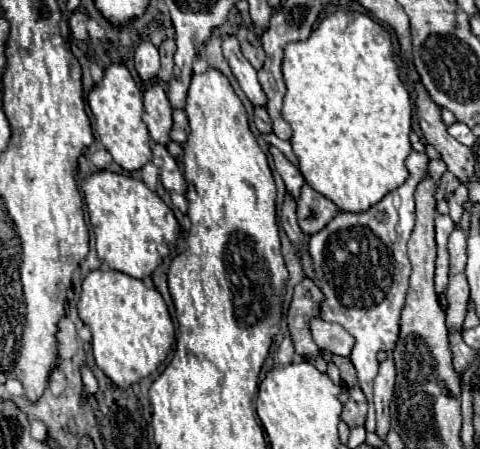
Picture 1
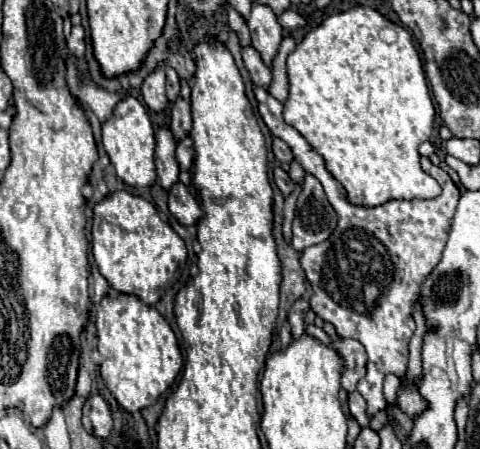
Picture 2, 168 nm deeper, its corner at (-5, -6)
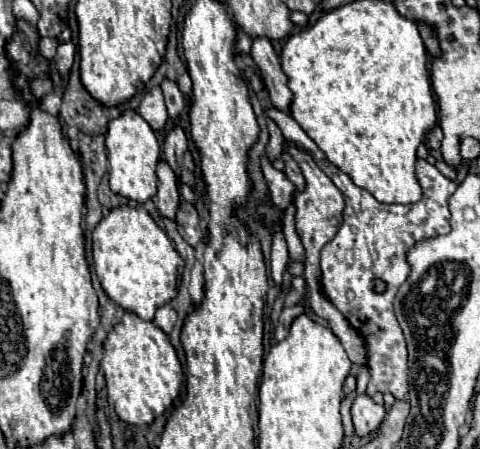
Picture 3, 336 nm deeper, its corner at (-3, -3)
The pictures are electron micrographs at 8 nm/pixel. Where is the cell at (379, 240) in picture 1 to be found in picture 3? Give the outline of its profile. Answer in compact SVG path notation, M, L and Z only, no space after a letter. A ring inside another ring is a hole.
M266 107L264 113L266 117L276 121L284 139L288 139L288 143L296 143L296 147L308 151L314 157L318 167L334 181L334 185L344 195L346 209L344 209L342 225L336 237L324 245L320 257L322 291L330 299L330 303L348 319L352 327L356 327L356 331L366 341L368 367L372 375L368 383L368 395L382 391L382 393L392 393L396 399L404 399L408 393L408 351L406 351L404 335L392 311L394 295L398 287L404 283L404 279L408 277L408 261L404 259L404 251L408 251L408 247L412 247L412 243L420 239L446 235L450 231L448 199L456 191L458 183L446 179L426 159L418 159L416 179L422 187L422 199L412 205L380 203L372 197L372 193L368 193L362 187L356 187L346 173L334 167L326 159L326 155L318 149L318 145L306 135L306 131L290 115L280 115L280 111L272 111L272 107ZM376 277L386 281L388 285L386 293L372 291L372 281Z

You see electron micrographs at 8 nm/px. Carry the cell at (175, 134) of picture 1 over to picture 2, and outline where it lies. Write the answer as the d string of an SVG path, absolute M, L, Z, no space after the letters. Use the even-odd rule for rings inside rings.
M186 136L186 138L182 138L182 140L178 142L178 146L176 146L176 160L178 160L178 164L180 164L182 170L190 170L192 158L194 158L192 140L190 140L190 136Z

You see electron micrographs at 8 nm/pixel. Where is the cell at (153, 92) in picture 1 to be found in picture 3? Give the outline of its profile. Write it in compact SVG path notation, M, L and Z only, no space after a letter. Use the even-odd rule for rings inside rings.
M162 161L158 165L158 193L156 193L156 207L162 217L174 221L178 205L180 205L180 195L176 189L176 175L172 175L172 169Z

